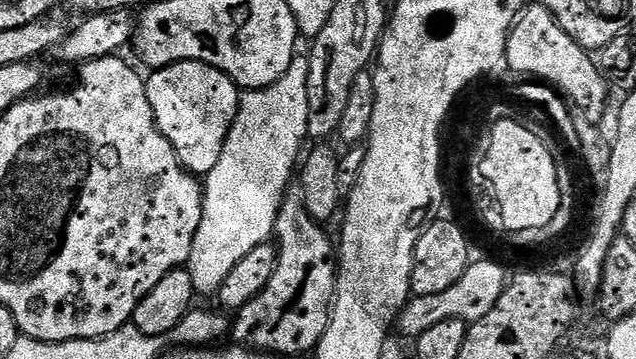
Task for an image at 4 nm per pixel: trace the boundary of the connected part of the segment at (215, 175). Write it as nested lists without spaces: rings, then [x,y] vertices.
[[[295,56],[288,71],[276,84],[278,97],[264,97],[268,95],[255,95],[250,91],[241,94],[238,114],[232,123],[232,131],[224,143],[220,163],[216,163],[216,167],[212,167],[212,171],[204,177],[200,231],[196,231],[196,239],[192,243],[192,255],[188,262],[195,283],[202,281],[217,283],[228,279],[232,267],[236,267],[236,263],[240,263],[240,259],[244,259],[244,255],[248,255],[252,247],[265,245],[273,238],[278,208],[282,206],[282,199],[291,184],[290,176],[293,173],[295,176],[296,166],[303,156],[302,144],[308,141],[309,66],[309,56]]]

